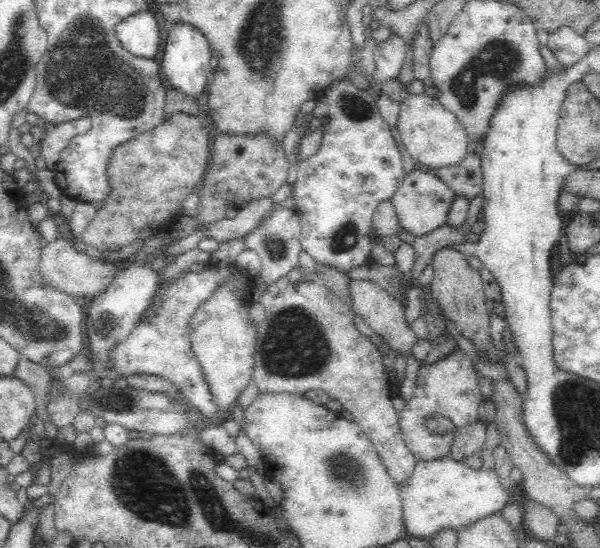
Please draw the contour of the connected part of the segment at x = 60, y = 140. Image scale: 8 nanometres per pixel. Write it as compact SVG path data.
M84 117L58 124L58 126L45 127L44 135L38 145L41 147L41 156L45 159L47 169L53 171L62 147L68 146L68 142L74 135L83 133L89 128L89 118Z

